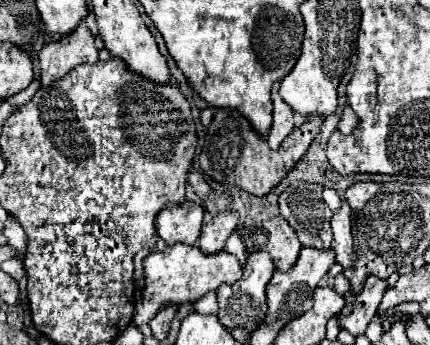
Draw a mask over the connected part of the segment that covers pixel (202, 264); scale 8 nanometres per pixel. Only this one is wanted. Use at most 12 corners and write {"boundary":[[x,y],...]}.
{"boundary":[[176,243],[144,259],[134,323],[242,275],[236,255]]}

